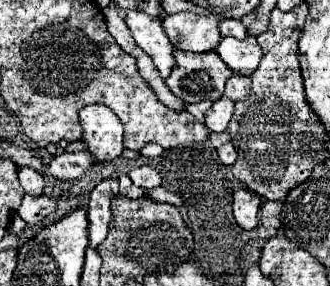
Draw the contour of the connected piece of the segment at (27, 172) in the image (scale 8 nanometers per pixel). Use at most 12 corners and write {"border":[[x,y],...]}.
{"border":[[18,167],[20,185],[42,195],[44,177],[30,167]]}

